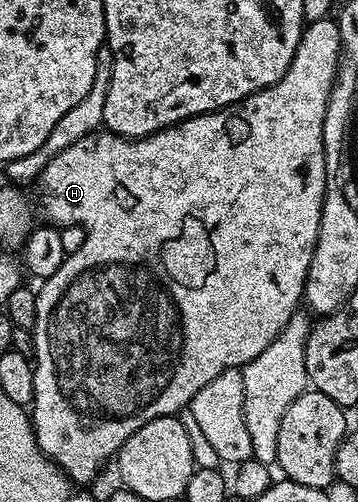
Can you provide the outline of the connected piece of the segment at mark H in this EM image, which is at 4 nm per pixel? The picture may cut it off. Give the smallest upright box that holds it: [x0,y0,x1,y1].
[30,19,342,486]

